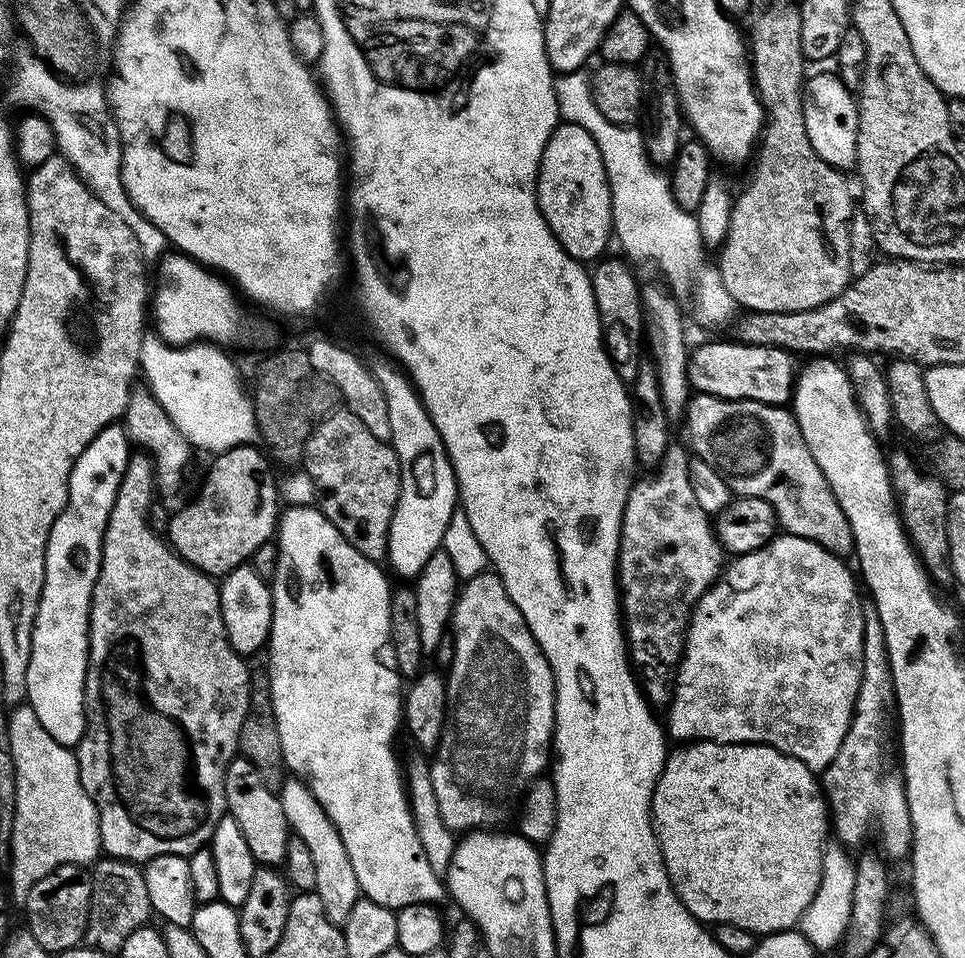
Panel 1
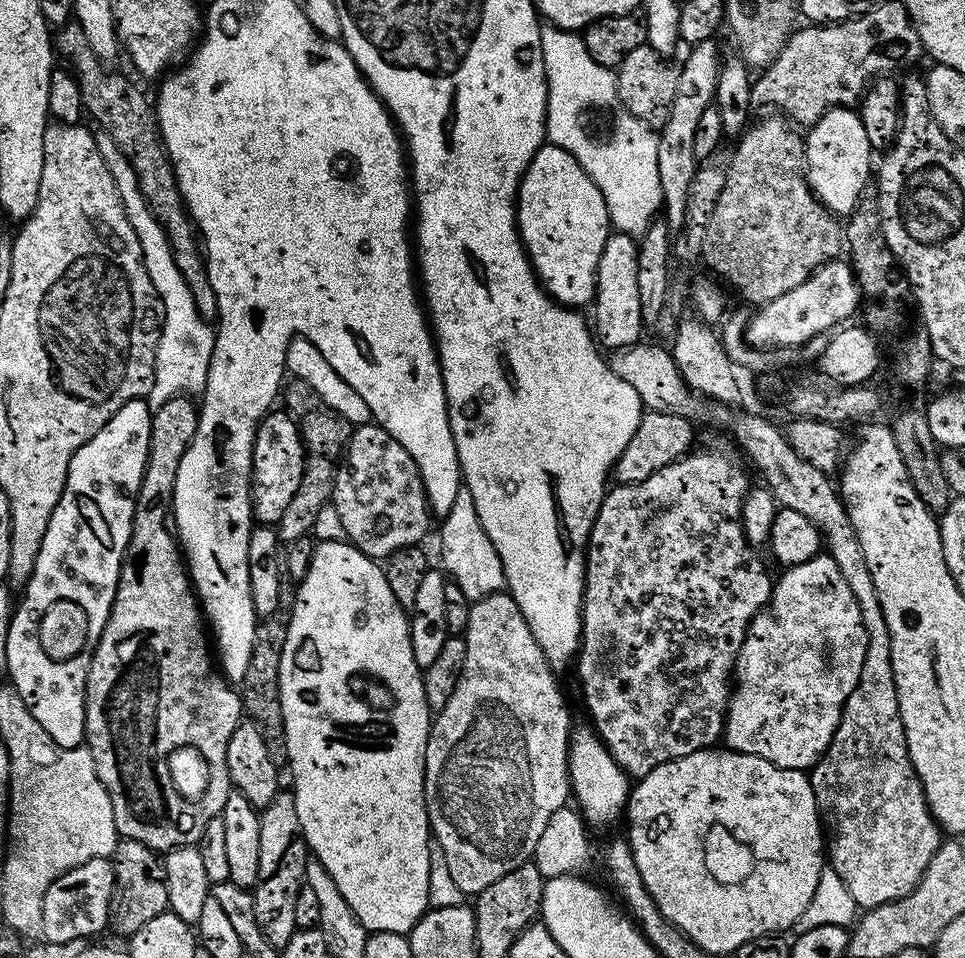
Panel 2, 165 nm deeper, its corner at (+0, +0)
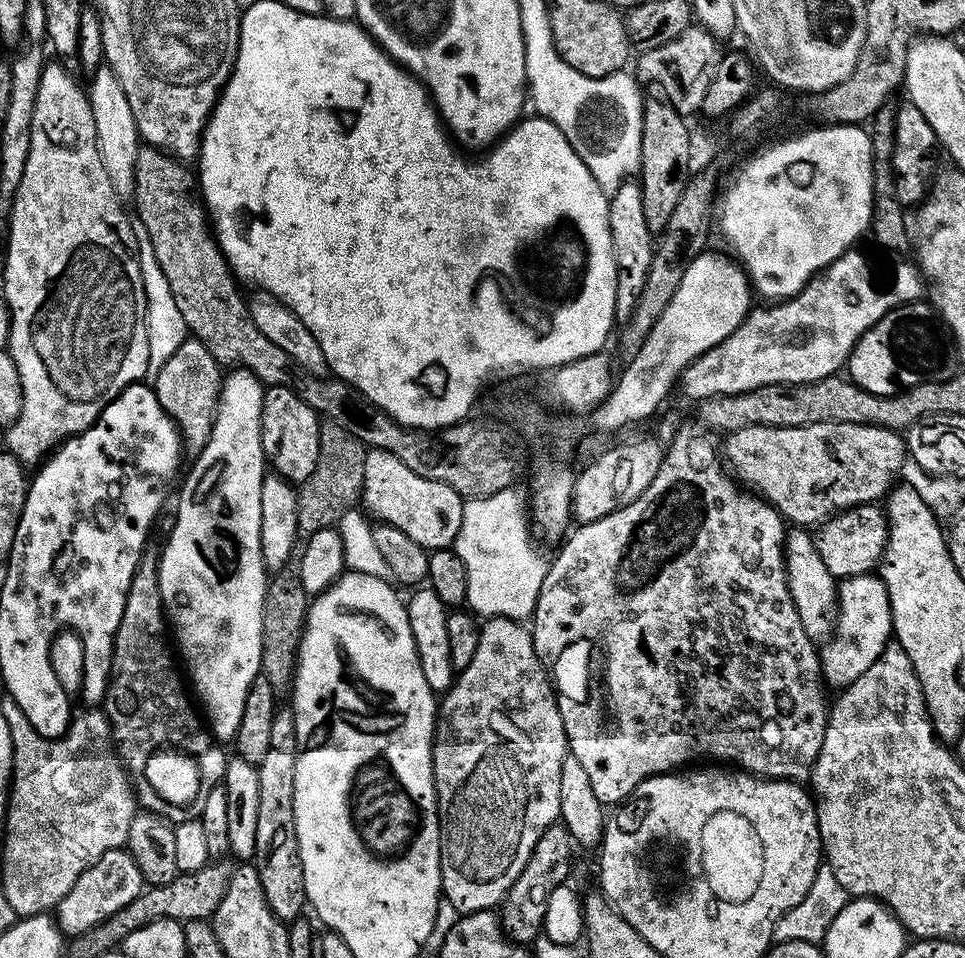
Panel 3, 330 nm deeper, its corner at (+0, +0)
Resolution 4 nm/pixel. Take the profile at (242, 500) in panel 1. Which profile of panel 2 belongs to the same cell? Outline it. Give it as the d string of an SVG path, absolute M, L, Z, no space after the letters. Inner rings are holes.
M269 411L256 428L252 447L252 510L261 525L279 525L286 506L294 499L294 494L298 494L305 463L304 440L298 426L288 417L287 412Z

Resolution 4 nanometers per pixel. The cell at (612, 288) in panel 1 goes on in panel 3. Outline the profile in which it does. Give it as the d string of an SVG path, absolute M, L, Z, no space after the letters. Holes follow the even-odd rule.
M629 178L608 197L610 218L610 242L614 246L616 263L616 289L614 290L615 323L622 326L634 314L638 298L642 298L642 286L646 286L646 274L654 251L654 233L646 226L642 210L642 190L635 179Z

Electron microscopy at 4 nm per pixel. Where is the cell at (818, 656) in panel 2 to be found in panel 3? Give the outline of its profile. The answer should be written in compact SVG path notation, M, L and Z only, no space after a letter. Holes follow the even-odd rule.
M865 574L841 579L836 593L834 635L823 645L825 648L819 649L820 667L824 673L825 685L832 687L833 684L836 690L843 690L854 682L854 678L862 678L862 674L874 663L874 658L882 654L882 650L893 639L893 636L890 594L879 575Z

